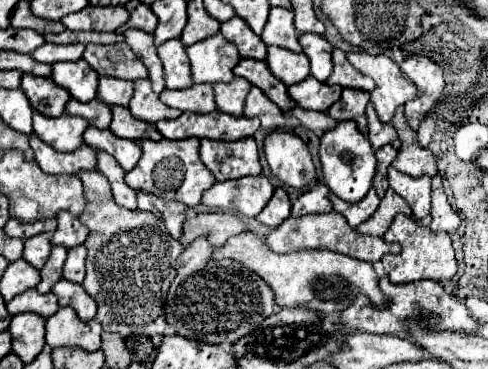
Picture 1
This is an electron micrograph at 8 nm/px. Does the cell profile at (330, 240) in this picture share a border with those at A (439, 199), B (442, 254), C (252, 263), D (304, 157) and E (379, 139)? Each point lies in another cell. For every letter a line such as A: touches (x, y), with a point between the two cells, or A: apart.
A: apart
B: touches (391, 253)
C: touches (315, 248)
D: apart
E: apart

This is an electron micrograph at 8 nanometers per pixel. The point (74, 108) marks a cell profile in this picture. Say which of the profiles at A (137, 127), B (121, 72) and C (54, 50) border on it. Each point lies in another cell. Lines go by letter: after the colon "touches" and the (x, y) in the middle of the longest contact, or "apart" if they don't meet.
A: touches (111, 116)
B: apart
C: apart

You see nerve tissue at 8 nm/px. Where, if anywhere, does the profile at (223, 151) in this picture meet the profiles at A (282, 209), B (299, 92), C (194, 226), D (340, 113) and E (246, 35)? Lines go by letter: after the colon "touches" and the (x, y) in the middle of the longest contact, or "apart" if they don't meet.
A: apart
B: apart
C: apart
D: apart
E: apart

